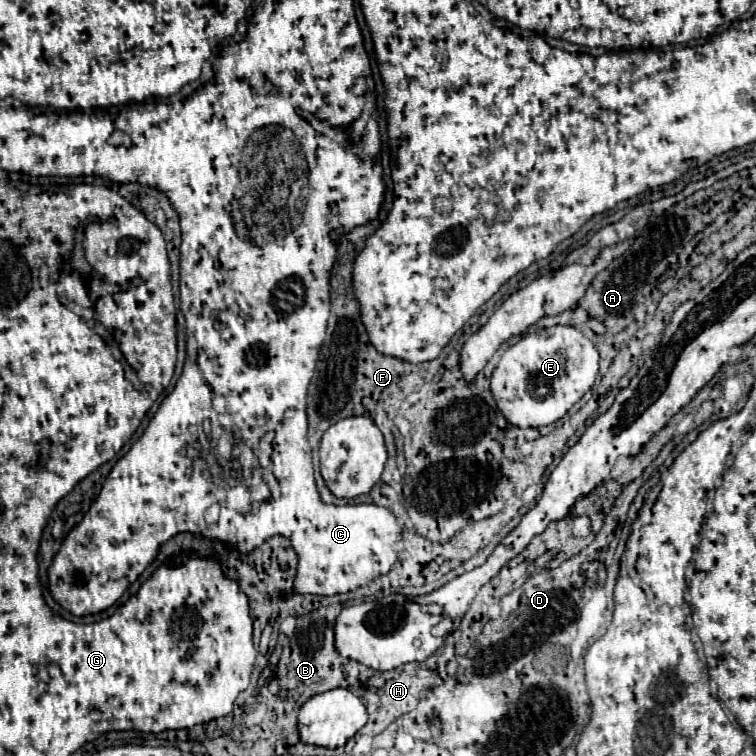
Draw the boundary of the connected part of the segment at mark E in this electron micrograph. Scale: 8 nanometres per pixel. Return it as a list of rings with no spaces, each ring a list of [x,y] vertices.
[[[555,325],[523,335],[511,345],[491,375],[491,393],[499,411],[515,427],[543,427],[561,419],[595,383],[599,353],[575,327]]]

